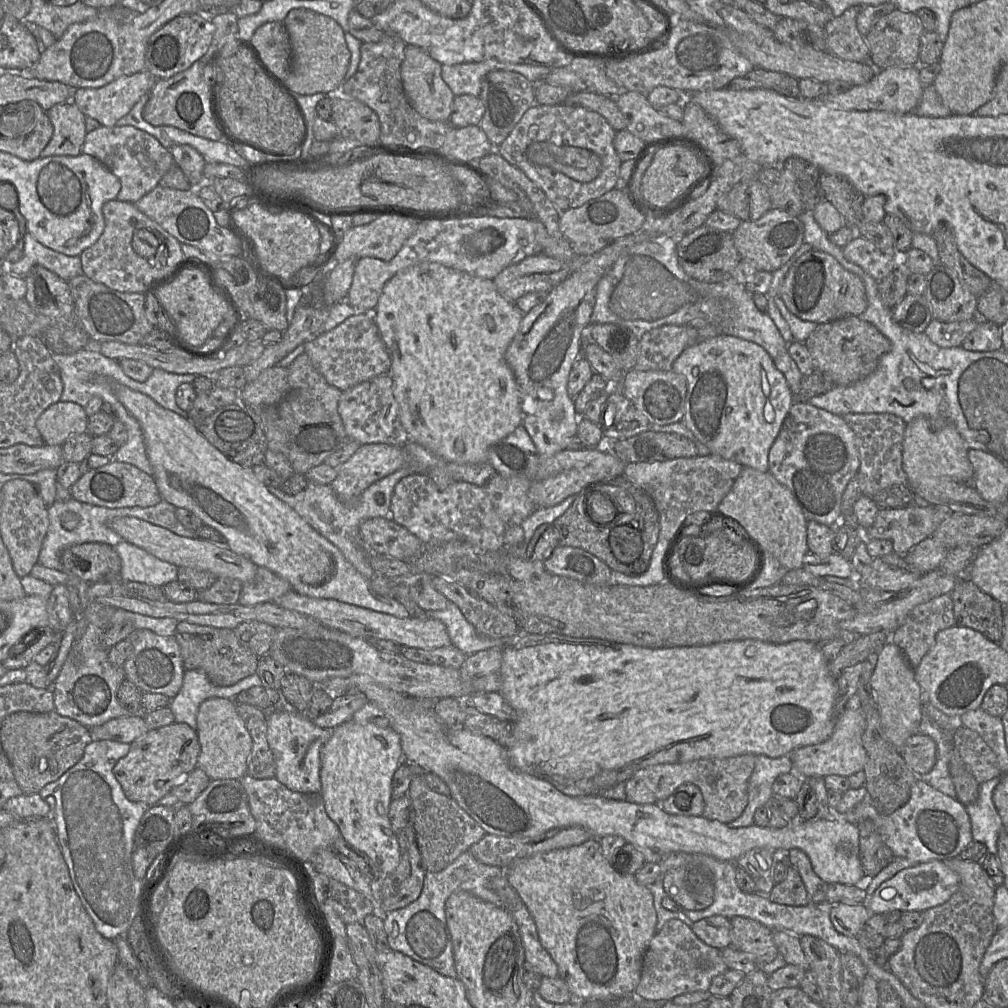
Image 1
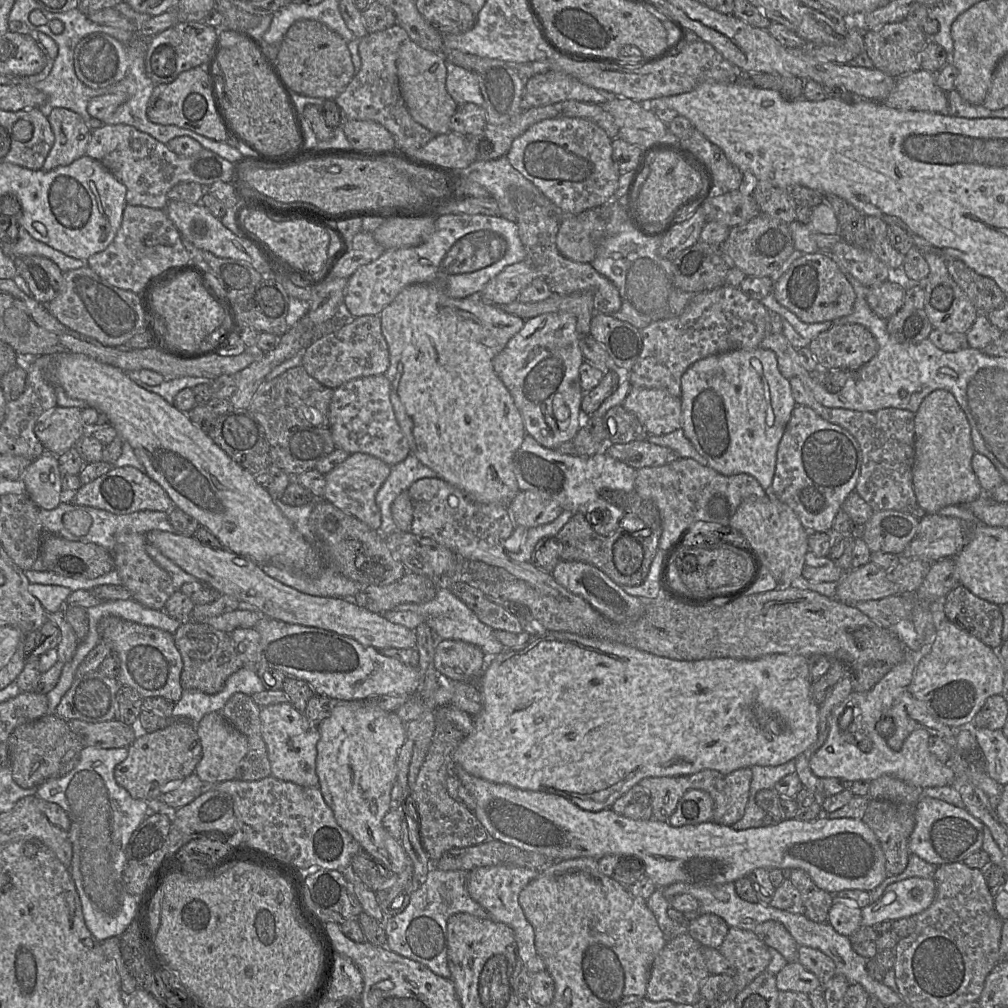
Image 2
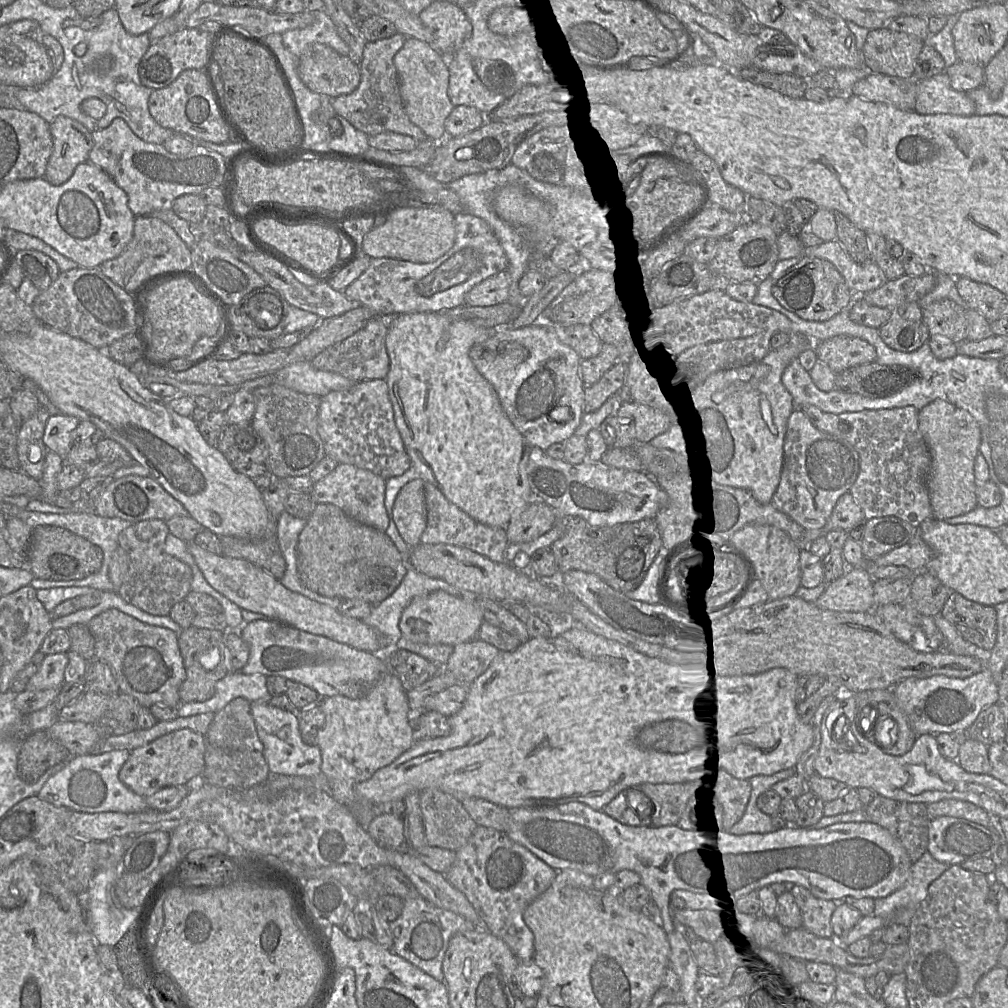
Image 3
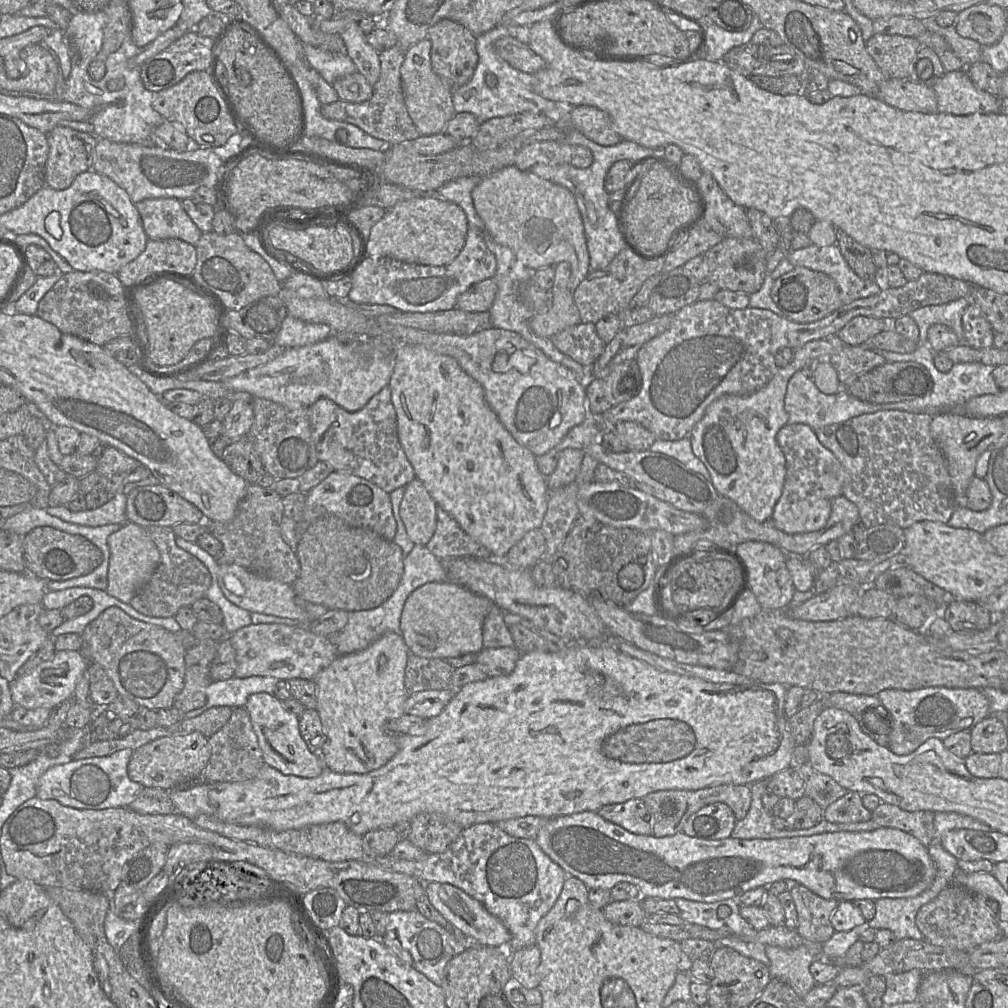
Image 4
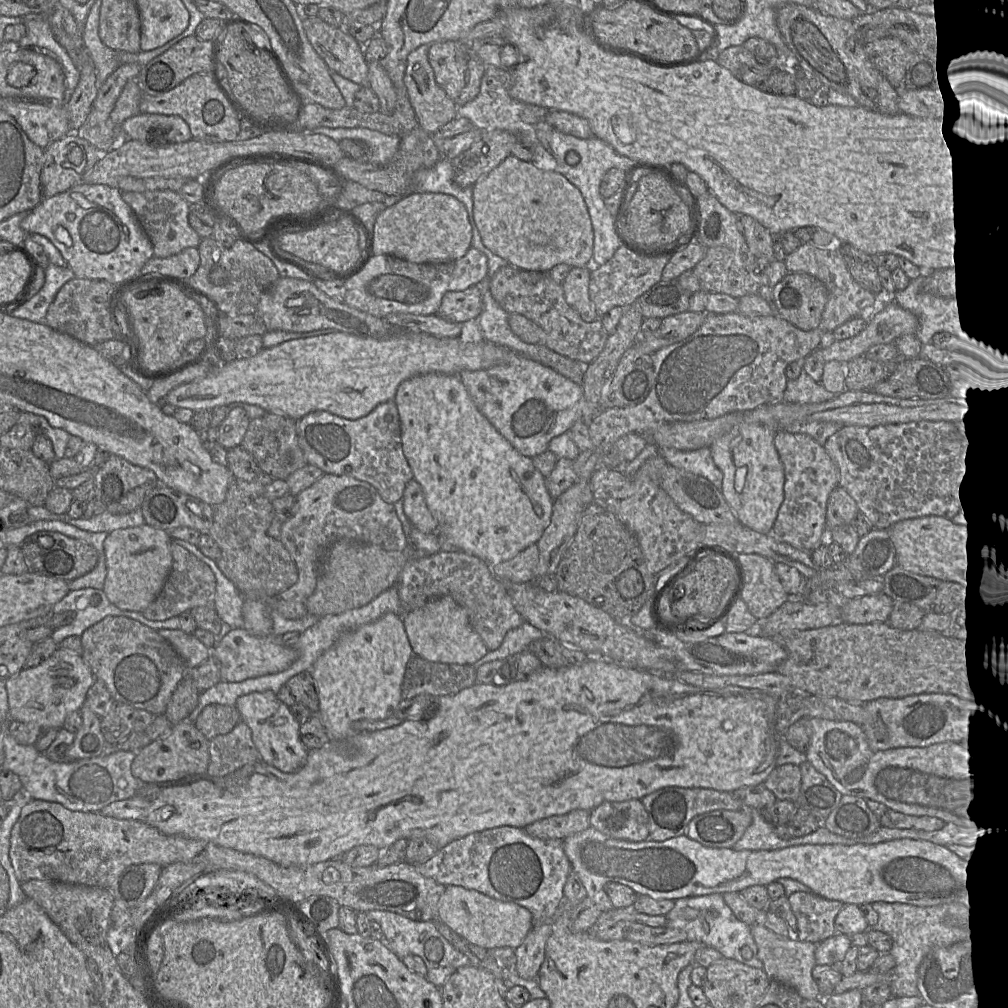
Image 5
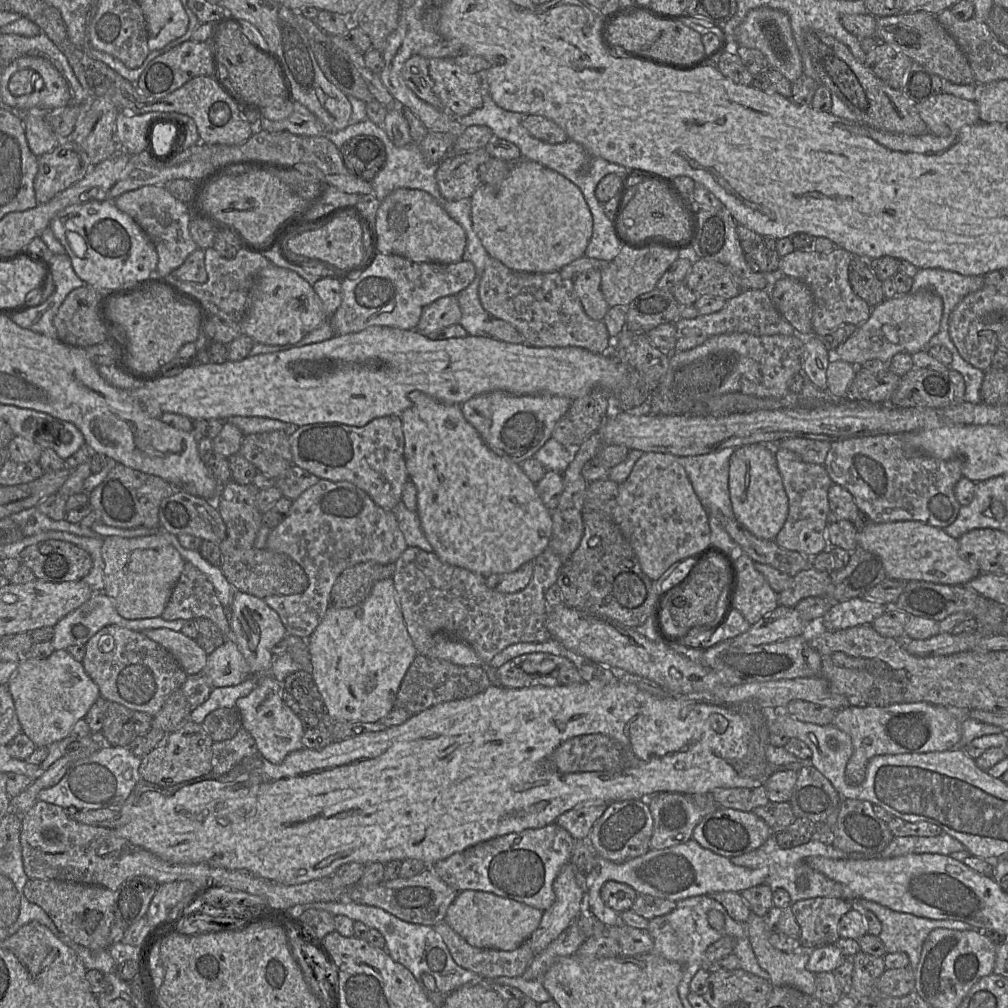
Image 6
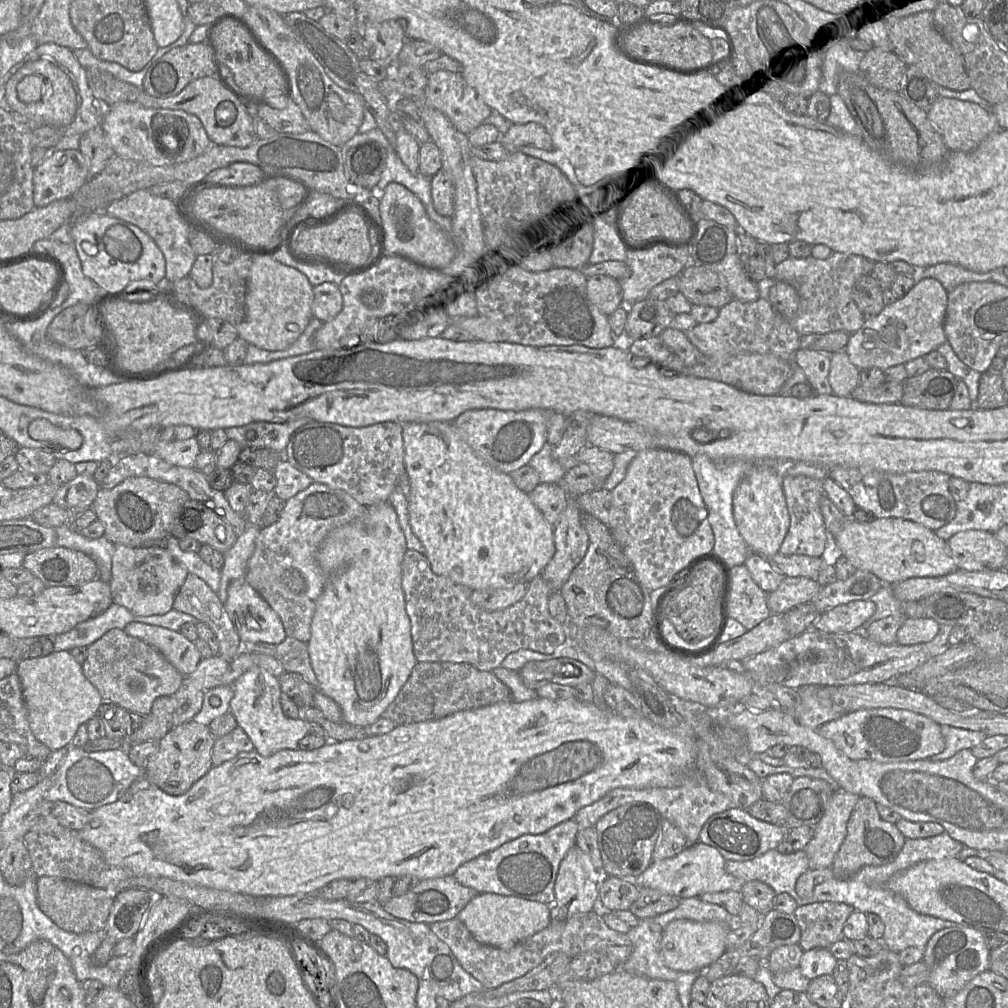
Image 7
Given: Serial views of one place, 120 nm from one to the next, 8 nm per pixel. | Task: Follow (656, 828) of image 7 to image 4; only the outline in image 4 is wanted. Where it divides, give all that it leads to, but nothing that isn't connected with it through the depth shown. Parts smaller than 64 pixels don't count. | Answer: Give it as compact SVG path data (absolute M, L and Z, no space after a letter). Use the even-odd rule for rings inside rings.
M633 798L623 803L608 804L597 813L605 820L617 824L627 831L639 835L652 835L652 819L648 815L641 817L639 809L646 808L640 798Z

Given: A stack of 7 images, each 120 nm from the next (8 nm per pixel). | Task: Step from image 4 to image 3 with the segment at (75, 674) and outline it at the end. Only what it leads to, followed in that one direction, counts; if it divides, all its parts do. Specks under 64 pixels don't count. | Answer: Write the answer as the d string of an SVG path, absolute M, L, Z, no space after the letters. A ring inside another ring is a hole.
M67 653L47 655L39 671L29 680L26 690L61 688L68 661Z

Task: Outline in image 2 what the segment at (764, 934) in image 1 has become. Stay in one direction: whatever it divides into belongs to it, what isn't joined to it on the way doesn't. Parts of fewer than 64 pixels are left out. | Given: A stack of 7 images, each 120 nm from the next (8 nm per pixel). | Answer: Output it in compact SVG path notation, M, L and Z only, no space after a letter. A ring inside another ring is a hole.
M730 927L718 949L736 968L735 976L732 977L734 987L726 995L727 999L734 999L758 975L765 972L771 960L767 945L749 930Z

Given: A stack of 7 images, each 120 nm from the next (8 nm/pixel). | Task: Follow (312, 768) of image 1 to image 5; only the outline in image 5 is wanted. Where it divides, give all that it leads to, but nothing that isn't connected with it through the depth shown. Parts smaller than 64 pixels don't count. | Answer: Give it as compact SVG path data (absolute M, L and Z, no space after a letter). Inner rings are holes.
M271 690L252 692L239 697L236 707L252 731L252 740L260 753L260 759L284 773L293 773L301 769L307 761L308 749L300 739L300 723L290 708L277 698Z

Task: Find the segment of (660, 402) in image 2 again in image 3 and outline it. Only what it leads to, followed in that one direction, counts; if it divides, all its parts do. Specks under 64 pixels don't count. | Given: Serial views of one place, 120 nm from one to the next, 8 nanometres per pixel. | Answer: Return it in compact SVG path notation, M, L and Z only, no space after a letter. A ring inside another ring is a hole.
M622 403L616 415L633 423L638 444L647 444L670 429L670 423L662 413L640 403Z

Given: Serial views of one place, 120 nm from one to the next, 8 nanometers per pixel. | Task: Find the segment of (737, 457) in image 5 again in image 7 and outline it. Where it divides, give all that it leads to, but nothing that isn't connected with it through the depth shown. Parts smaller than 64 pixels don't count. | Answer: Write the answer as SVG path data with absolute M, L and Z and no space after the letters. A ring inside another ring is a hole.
M766 467L750 471L733 493L733 517L751 553L767 559L777 554L790 524L781 478Z

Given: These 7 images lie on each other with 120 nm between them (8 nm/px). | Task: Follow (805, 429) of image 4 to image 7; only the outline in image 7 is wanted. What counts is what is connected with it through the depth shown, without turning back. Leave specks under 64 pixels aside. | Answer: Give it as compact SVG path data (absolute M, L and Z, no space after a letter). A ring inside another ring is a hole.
M803 475L781 478L785 501L790 517L788 532L779 548L784 556L806 555L811 557L831 557L830 536L825 529L820 500L824 495L823 480Z

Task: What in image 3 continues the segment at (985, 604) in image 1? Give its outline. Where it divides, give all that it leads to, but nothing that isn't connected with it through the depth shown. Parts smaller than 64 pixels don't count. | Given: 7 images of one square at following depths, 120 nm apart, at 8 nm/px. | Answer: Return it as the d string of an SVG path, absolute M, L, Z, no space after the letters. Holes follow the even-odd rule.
M951 591L940 614L965 640L984 651L990 651L995 646L997 612L994 606L971 601L960 593Z

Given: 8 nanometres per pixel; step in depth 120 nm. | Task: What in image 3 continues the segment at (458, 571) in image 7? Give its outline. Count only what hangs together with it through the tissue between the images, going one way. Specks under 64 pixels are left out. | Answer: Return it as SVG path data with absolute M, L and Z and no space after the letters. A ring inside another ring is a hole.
M436 312L407 313L390 318L386 336L386 350L390 360L390 367L385 378L388 385L389 399L392 403L394 420L400 433L405 450L411 459L411 464L425 482L437 486L444 496L474 520L492 527L506 529L510 521L517 516L535 498L531 491L527 466L532 446L528 444L523 435L515 428L505 414L494 387L479 373L470 356L470 349L494 336L499 328L480 327L471 322L446 318Z

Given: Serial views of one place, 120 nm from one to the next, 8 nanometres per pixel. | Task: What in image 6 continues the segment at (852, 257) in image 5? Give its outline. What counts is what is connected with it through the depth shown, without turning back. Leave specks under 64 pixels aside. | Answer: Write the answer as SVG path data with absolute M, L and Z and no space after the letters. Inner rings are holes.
M853 257L848 269L848 279L855 294L871 308L884 301L882 282L871 270L868 259Z

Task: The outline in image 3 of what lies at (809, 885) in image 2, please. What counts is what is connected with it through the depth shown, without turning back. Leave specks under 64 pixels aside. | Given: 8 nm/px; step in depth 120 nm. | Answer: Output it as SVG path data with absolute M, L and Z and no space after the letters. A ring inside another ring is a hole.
M786 885L800 909L802 927L818 937L832 938L831 916L837 906L837 902L817 898L801 885Z

